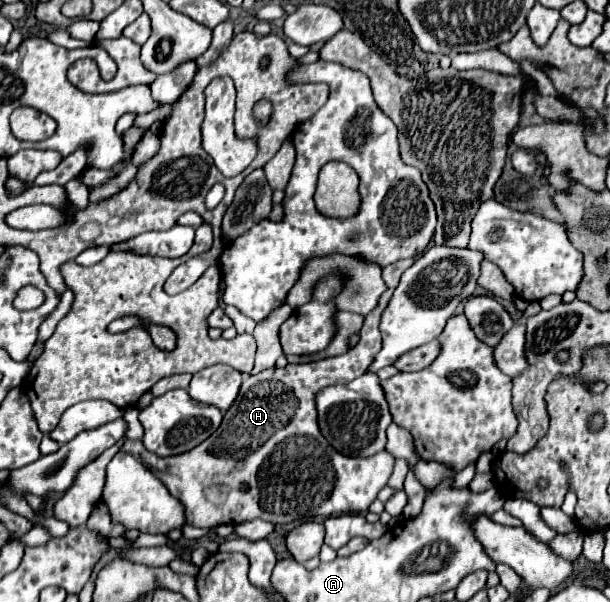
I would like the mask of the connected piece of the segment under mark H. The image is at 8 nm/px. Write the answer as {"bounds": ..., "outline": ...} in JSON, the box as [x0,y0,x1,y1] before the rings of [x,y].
{"bounds":[125,290,395,528],"outline":[[[391,290],[383,292],[375,310],[365,316],[365,324],[361,328],[359,344],[347,354],[309,362],[309,364],[287,364],[285,368],[269,368],[259,372],[257,376],[245,376],[237,400],[225,412],[221,426],[213,436],[195,446],[189,452],[179,456],[159,458],[149,452],[141,440],[125,440],[125,452],[139,452],[141,462],[165,484],[165,488],[179,498],[187,508],[187,524],[199,528],[213,528],[217,524],[241,524],[251,522],[253,518],[261,518],[273,524],[289,524],[297,520],[309,520],[317,516],[337,516],[337,514],[365,514],[371,502],[377,498],[379,490],[387,484],[395,458],[389,452],[379,452],[369,458],[349,458],[329,448],[317,428],[317,410],[315,410],[315,394],[335,384],[347,384],[359,376],[363,376],[373,362],[373,356],[381,350],[381,332],[379,318],[389,304]]]}

